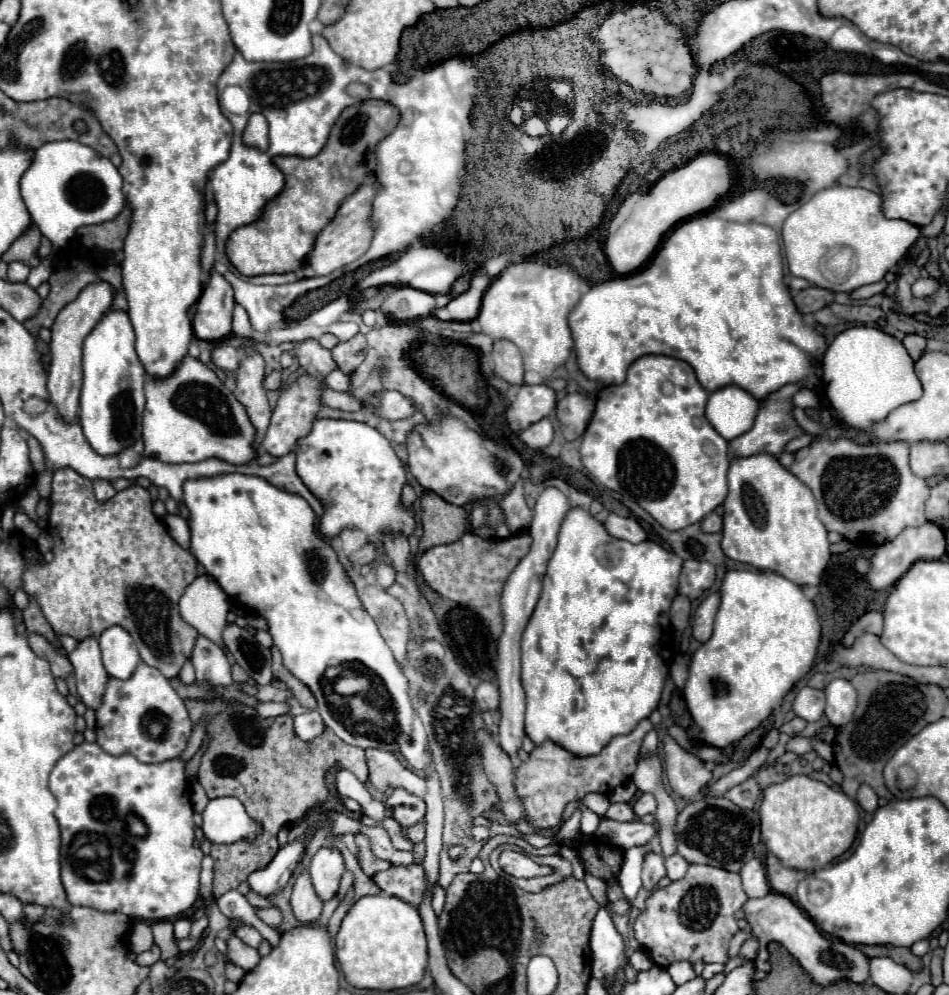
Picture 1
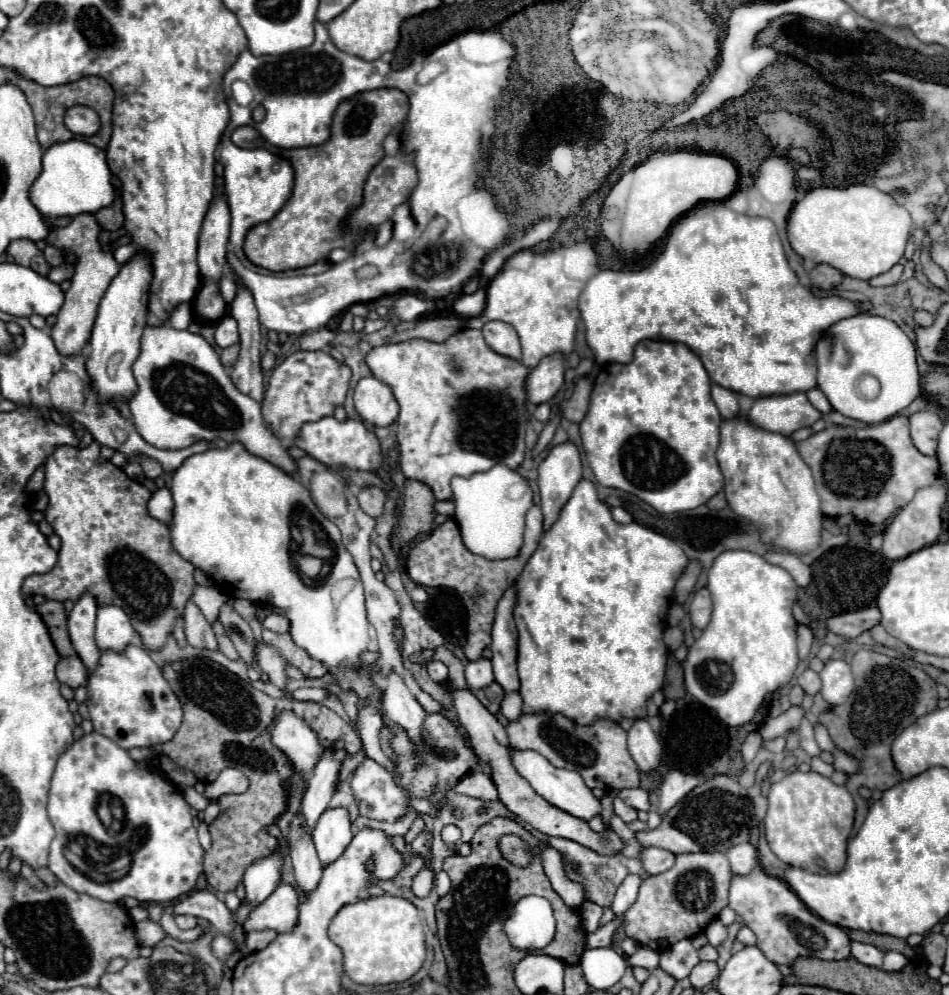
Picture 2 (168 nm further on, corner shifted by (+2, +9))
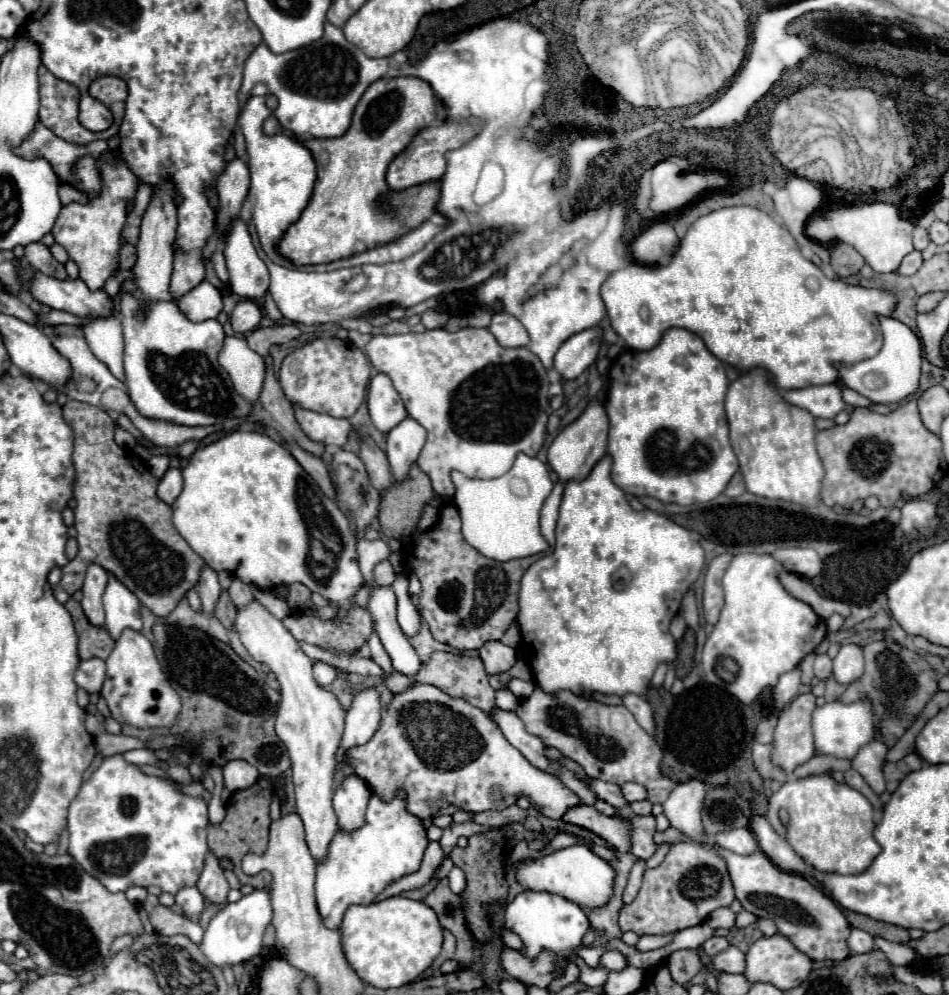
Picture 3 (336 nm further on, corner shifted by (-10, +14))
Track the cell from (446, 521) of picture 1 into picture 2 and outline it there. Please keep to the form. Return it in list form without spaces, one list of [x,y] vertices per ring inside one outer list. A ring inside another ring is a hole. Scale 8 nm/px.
[[[407,480],[403,494],[403,518],[399,520],[399,530],[393,534],[393,546],[403,550],[415,536],[431,532],[435,528],[435,496],[423,482]]]

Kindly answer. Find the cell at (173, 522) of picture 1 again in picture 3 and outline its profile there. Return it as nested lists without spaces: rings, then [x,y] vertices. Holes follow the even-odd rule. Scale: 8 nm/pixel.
[[[171,467],[171,469],[167,469],[167,471],[165,471],[165,475],[161,477],[159,487],[157,487],[157,495],[159,495],[167,505],[171,505],[171,503],[179,497],[181,489],[183,489],[181,469]]]

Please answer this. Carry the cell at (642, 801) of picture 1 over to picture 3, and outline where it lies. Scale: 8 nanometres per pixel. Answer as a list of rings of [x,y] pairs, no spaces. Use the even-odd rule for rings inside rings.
[[[625,783],[625,785],[621,785],[621,793],[623,793],[623,797],[625,797],[627,803],[647,799],[645,787],[643,785],[637,785],[637,783]]]

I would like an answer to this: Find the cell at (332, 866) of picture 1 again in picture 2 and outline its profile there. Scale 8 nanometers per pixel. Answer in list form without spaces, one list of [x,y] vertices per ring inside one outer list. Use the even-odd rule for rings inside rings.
[[[345,808],[325,810],[325,814],[319,818],[315,830],[313,830],[313,844],[317,848],[317,856],[321,866],[333,864],[349,846],[353,834],[351,834],[351,822]]]

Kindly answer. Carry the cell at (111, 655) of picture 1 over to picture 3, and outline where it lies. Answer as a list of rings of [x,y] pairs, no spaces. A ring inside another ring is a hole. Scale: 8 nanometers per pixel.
[[[109,575],[103,593],[103,607],[105,607],[105,629],[113,639],[117,639],[121,631],[127,627],[141,631],[139,599],[115,575]]]

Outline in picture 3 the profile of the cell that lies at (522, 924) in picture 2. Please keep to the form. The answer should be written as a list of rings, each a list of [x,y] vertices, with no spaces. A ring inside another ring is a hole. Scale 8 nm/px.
[[[523,891],[507,905],[505,927],[521,937],[523,941],[523,947],[519,949],[521,955],[535,959],[541,951],[551,951],[555,953],[557,967],[563,973],[569,965],[571,953],[583,947],[583,937],[589,931],[589,919],[579,905],[573,905],[571,901],[565,901],[563,897],[557,897],[551,893]]]

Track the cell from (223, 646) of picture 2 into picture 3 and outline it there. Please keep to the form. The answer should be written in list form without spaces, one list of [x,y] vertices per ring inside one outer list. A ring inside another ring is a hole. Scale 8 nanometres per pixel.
[[[223,591],[221,597],[219,597],[219,601],[217,601],[217,605],[215,605],[215,615],[221,619],[221,623],[225,627],[231,627],[233,621],[235,621],[235,613],[237,613],[237,607],[233,605],[229,593]]]

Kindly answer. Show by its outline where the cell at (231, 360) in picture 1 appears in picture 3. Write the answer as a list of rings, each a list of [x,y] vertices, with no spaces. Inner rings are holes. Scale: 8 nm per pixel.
[[[243,299],[235,305],[229,321],[237,333],[251,333],[253,329],[257,329],[261,317],[263,317],[263,311],[259,309],[259,305],[255,301]]]

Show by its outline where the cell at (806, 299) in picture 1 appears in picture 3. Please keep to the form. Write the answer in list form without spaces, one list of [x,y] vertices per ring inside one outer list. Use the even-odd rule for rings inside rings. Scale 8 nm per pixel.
[[[837,243],[833,253],[831,253],[831,265],[839,277],[849,277],[859,273],[859,269],[865,265],[863,257],[857,253],[855,247],[847,243]]]

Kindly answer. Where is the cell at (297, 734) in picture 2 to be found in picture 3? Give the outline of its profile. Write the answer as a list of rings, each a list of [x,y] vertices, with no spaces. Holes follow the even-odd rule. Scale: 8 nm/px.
[[[257,599],[237,609],[235,629],[251,657],[259,663],[267,663],[281,685],[281,703],[277,709],[275,733],[285,743],[291,757],[297,813],[301,815],[305,825],[305,841],[313,857],[321,861],[329,849],[333,833],[337,833],[339,829],[331,797],[333,777],[337,769],[337,749],[345,729],[345,709],[331,691],[315,683],[313,661],[301,651],[285,625],[277,617],[273,617],[269,609]]]

